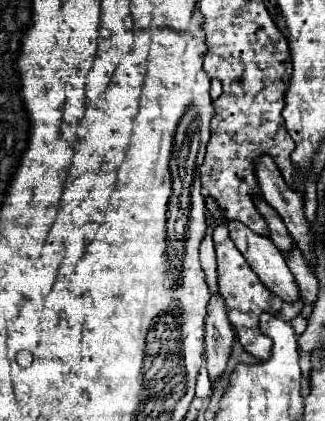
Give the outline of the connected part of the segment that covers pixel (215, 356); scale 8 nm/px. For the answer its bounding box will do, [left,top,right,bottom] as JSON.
[205,293,235,381]

